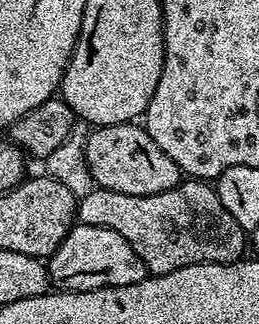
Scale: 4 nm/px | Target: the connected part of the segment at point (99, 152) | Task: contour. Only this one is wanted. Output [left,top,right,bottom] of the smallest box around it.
[84,123,181,195]

